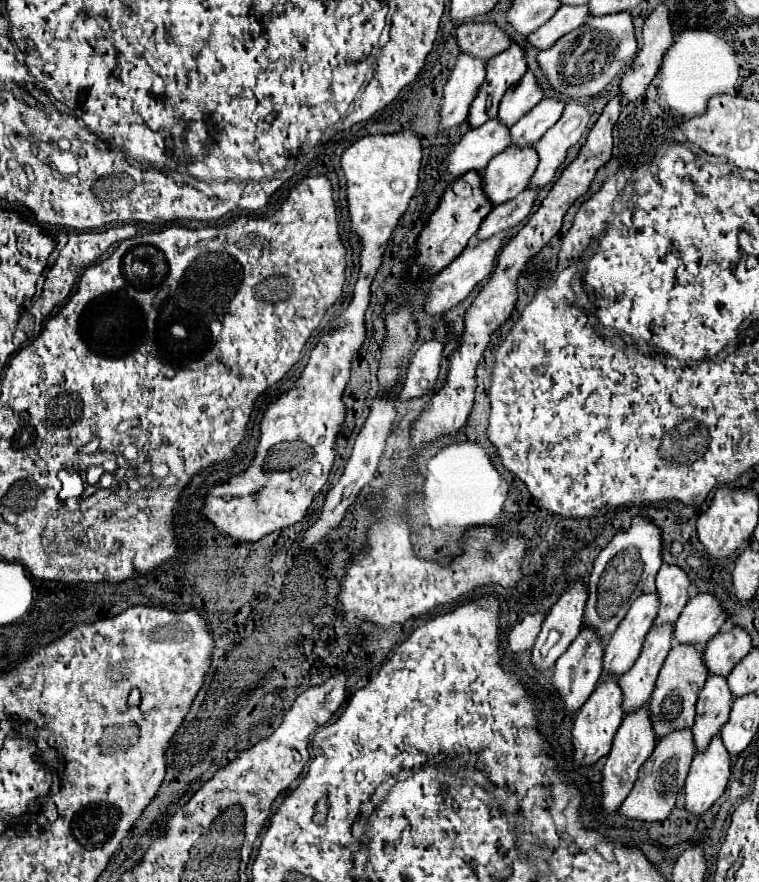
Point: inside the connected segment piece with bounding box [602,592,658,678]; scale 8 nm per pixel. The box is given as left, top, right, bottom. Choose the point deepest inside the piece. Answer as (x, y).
(623, 650)

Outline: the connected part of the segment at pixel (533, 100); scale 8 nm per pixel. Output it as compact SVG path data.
M526 72L518 84L514 84L500 102L498 118L502 124L516 124L530 108L534 108L544 98L544 90L538 84L534 72Z

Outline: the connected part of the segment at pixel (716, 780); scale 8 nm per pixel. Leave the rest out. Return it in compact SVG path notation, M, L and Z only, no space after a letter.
M720 736L710 740L710 746L698 752L692 760L686 778L686 810L704 814L726 790L730 780L730 754Z

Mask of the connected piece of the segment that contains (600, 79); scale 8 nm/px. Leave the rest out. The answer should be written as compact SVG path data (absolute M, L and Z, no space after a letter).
M616 12L616 14L606 14L606 16L594 16L588 18L586 24L576 28L574 32L562 36L552 48L538 52L538 64L542 72L548 76L550 86L560 92L562 98L590 98L602 92L616 76L622 72L636 56L638 52L638 42L634 34L634 22L630 12Z

